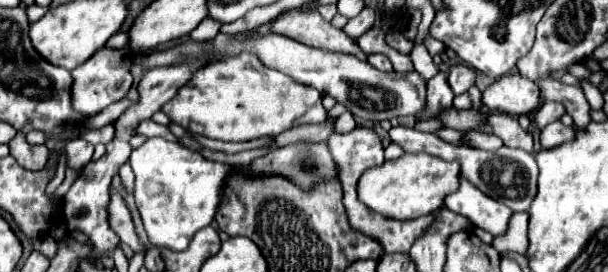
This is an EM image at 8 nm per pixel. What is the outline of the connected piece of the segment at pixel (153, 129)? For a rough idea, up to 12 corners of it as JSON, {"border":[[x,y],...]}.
{"border":[[152,119],[140,121],[134,135],[178,141],[168,127]]}

